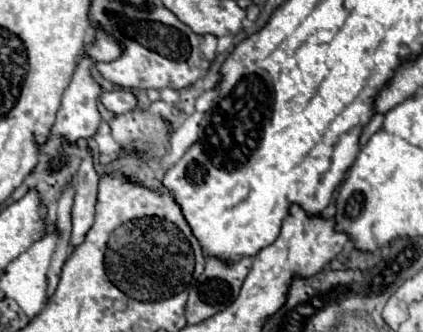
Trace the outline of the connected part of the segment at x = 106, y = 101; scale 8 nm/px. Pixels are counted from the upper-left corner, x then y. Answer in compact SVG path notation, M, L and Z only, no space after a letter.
M117 89L111 93L103 93L101 103L113 113L127 113L127 111L133 111L137 107L137 97L131 91Z

